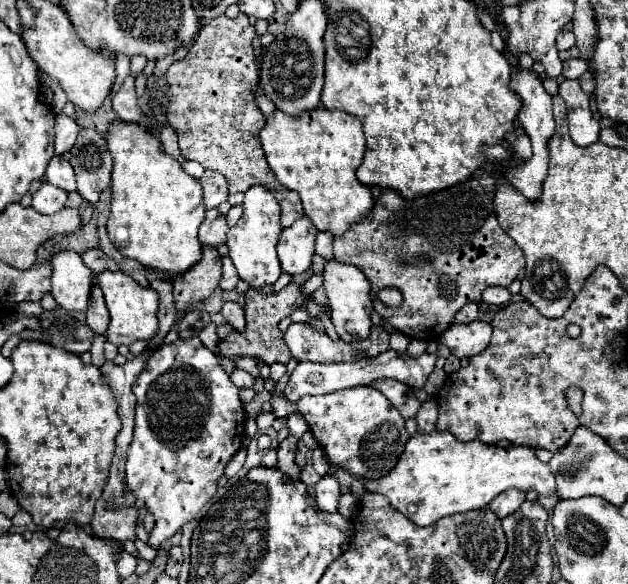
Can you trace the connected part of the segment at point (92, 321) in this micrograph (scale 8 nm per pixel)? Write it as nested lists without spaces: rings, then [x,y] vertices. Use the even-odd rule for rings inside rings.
[[[93,275],[93,287],[91,287],[91,297],[89,297],[89,307],[87,307],[87,323],[97,335],[105,335],[107,323],[109,323],[109,311],[105,307],[105,299],[99,289],[97,275]]]

